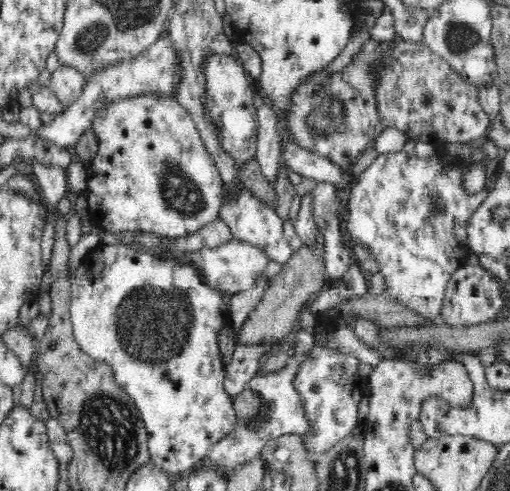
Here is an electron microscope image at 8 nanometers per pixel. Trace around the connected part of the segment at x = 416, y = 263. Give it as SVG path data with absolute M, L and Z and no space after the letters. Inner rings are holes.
M404 148L399 152L379 152L370 166L349 183L347 211L340 218L350 239L367 247L380 264L386 280L385 293L426 316L439 317L449 278L461 266L461 258L465 258L468 220L486 196L485 189L471 196L463 191L459 177L461 159L449 154L434 154L426 159L412 157Z

